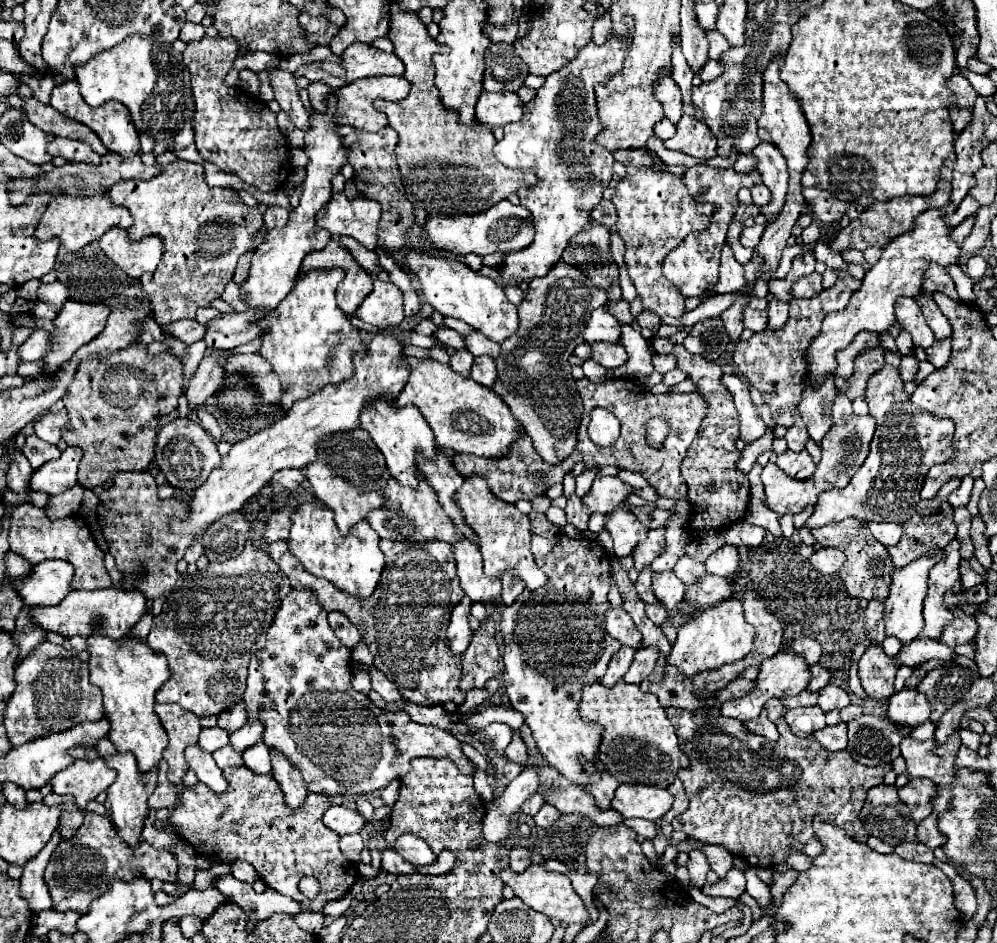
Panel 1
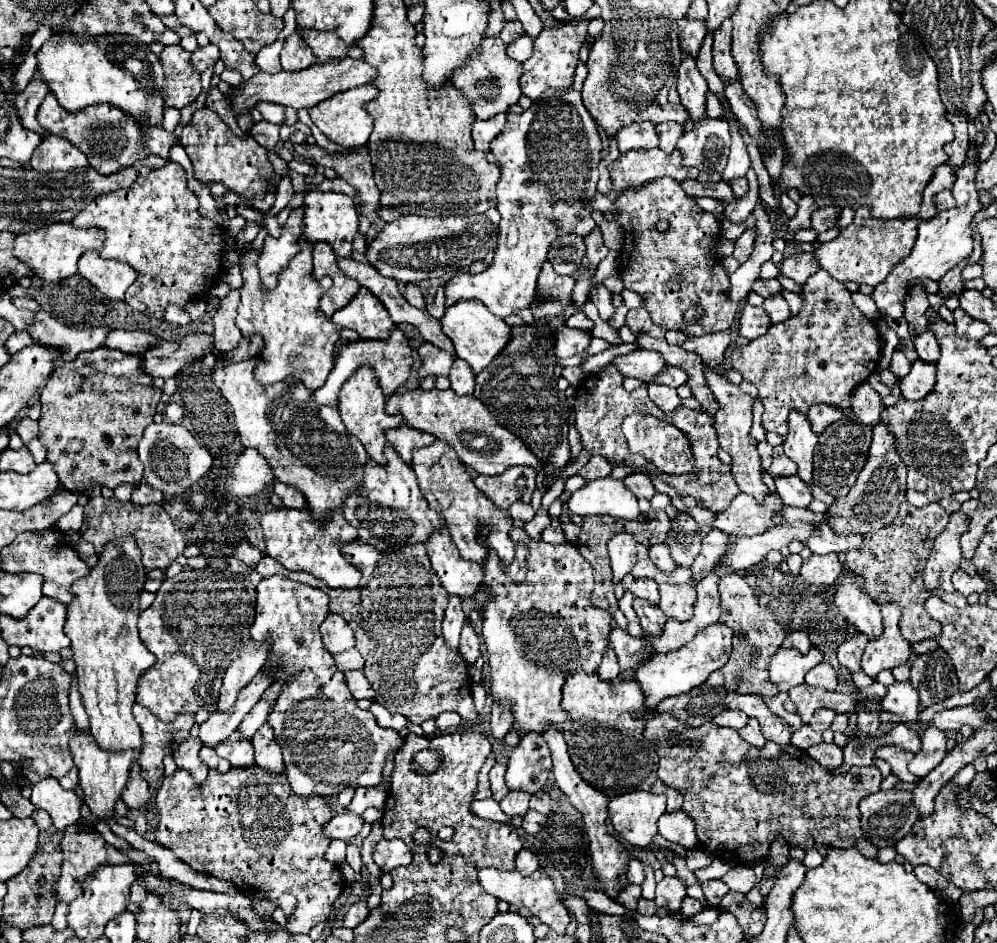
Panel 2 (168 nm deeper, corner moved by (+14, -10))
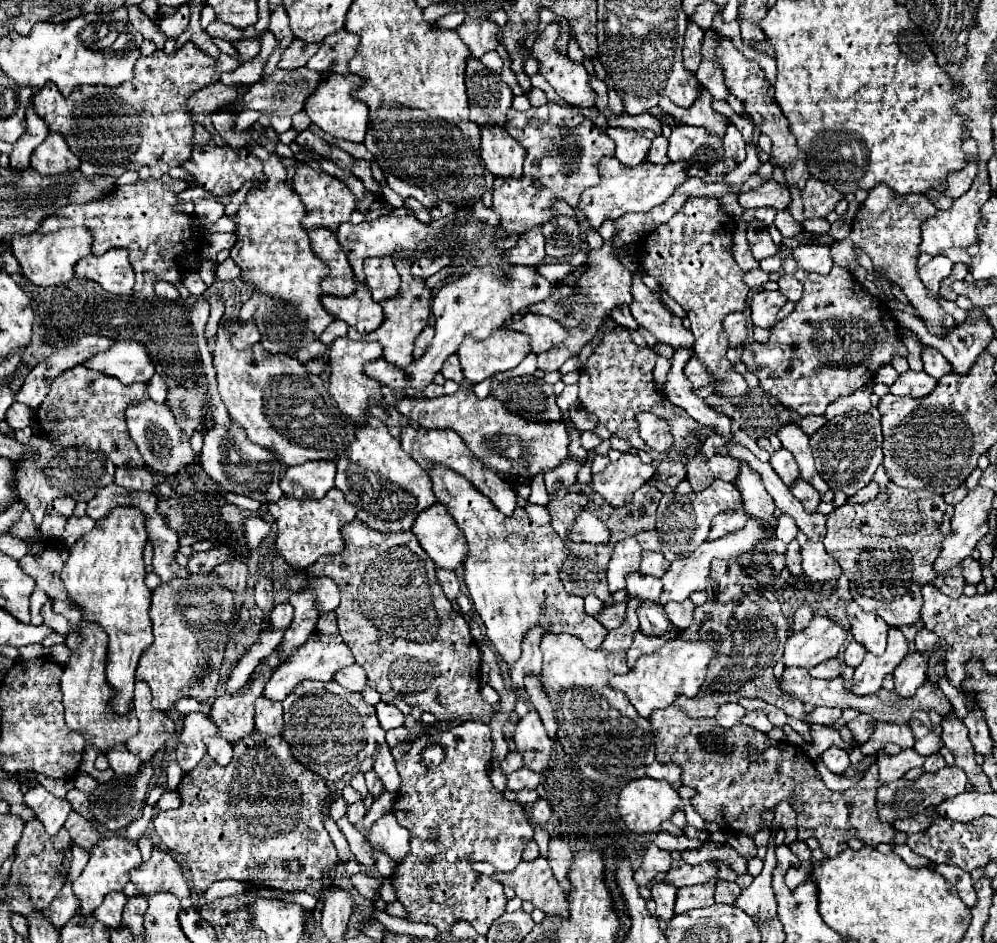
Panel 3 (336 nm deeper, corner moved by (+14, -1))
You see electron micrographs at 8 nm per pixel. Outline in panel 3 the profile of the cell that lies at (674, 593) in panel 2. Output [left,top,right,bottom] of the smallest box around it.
[664,599,694,629]

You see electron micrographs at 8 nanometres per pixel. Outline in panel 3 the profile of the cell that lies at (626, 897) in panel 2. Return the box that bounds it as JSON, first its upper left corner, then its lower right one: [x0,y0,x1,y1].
[634,843,672,886]

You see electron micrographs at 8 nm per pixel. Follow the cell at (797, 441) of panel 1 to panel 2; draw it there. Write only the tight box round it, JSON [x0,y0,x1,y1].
[768,446,796,476]

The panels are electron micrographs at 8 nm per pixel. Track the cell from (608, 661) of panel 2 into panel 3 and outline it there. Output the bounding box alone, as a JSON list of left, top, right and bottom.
[602,595,640,651]

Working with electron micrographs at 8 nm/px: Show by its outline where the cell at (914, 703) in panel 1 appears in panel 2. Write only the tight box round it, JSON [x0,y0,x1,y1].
[882,682,920,722]

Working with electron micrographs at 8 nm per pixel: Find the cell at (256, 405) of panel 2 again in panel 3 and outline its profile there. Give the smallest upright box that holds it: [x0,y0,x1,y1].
[214,329,354,467]

